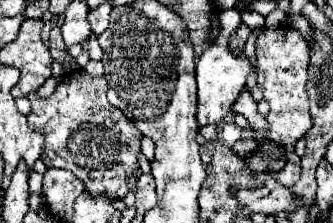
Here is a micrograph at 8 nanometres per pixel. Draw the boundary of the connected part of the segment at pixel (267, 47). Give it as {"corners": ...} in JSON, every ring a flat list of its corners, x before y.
{"corners":[[292,27,266,29,256,41,258,57,258,87,264,93,264,99,270,103,268,113,268,137,288,145,296,143,312,127,312,117,308,111,308,93,306,93,306,71,308,71,308,45,302,39,300,31]]}

